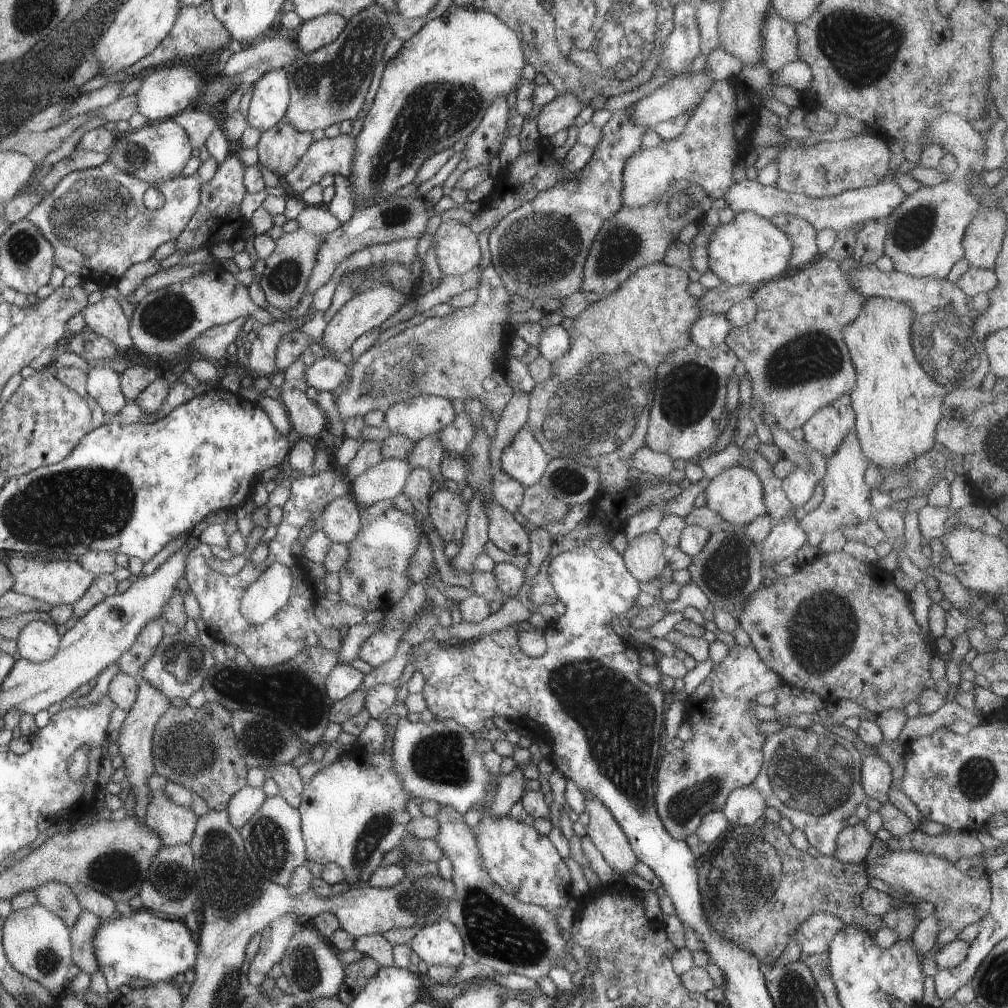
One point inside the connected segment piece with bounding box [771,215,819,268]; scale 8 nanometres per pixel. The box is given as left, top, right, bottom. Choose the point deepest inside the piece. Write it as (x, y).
(803, 236)

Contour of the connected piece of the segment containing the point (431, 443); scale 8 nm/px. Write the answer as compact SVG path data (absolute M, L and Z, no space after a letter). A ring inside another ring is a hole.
M430 436L414 443L412 450L406 455L405 461L410 465L410 469L414 470L420 467L421 469L429 470L433 474L434 479L442 480L440 465L443 452L444 448L441 442L436 441L434 436Z

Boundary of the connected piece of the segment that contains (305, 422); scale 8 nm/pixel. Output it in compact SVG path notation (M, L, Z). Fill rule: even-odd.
M298 358L284 370L284 382L280 387L279 400L285 408L291 430L296 437L317 441L327 428L327 415L312 399L308 399L306 390L307 366Z

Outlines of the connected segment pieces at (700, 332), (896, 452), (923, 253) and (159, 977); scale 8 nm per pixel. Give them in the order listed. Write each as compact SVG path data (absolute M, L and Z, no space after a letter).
M704 313L691 324L691 342L703 349L715 347L725 342L732 327L734 326L724 315Z
M867 297L859 316L843 326L843 339L857 374L856 384L848 394L856 413L855 431L864 454L886 474L898 472L913 458L933 448L935 430L943 415L947 388L934 380L916 358L911 337L915 316L902 299Z
M956 171L951 174L952 180L933 187L922 187L906 198L886 217L887 235L885 238L885 254L890 256L893 262L893 269L906 273L913 277L938 277L946 279L952 266L958 260L964 258L962 246L963 236L966 227L970 224L971 218L981 207L978 198L970 194L970 182L974 182L971 174L962 174Z
M144 908L132 911L131 915L124 917L117 915L117 917L114 916L114 919L102 921L93 936L97 963L101 974L104 974L104 978L106 978L109 994L113 997L115 996L111 993L112 990L119 990L119 987L134 978L138 978L138 980L142 978L142 980L155 983L175 978L178 973L185 974L188 969L193 969L193 966L197 965L197 958L200 956L200 945L192 938L189 928L184 923L158 918L155 913Z

